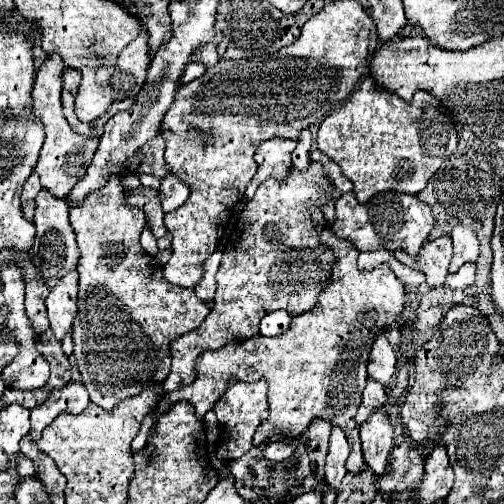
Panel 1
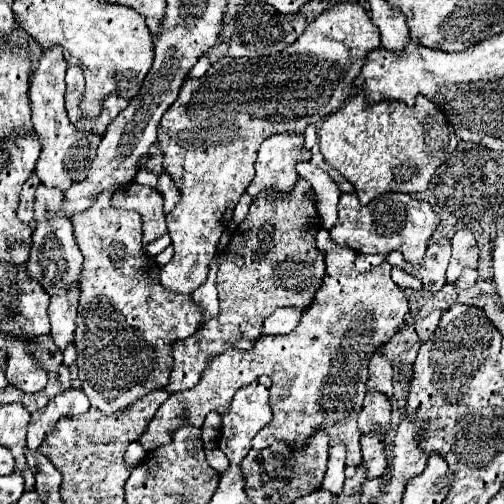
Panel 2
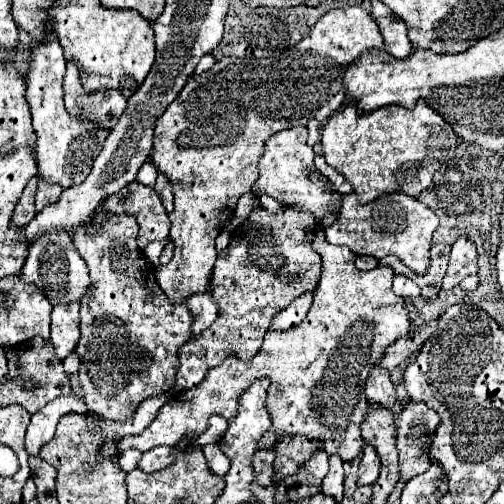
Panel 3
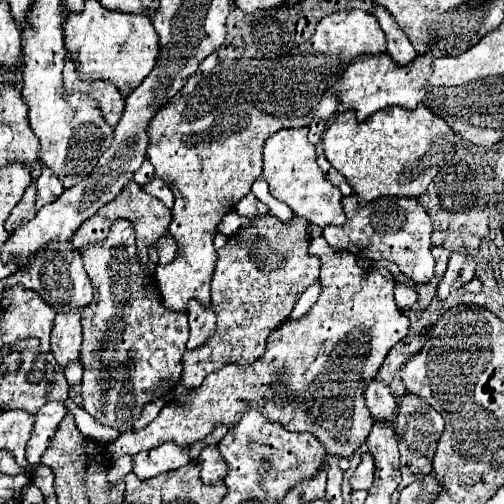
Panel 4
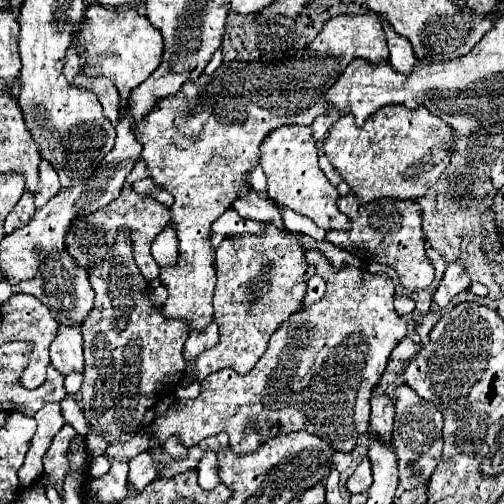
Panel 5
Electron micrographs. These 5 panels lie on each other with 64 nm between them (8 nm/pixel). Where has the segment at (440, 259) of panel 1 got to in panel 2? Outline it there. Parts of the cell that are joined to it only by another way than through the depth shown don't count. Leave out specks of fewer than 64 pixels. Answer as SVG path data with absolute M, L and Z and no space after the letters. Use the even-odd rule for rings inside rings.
M442 238L438 242L432 242L426 248L426 256L420 264L406 262L400 252L392 252L388 256L388 262L392 266L400 266L406 272L414 274L416 278L420 278L424 288L438 292L446 284L446 268L448 268L448 262L450 262L450 240Z

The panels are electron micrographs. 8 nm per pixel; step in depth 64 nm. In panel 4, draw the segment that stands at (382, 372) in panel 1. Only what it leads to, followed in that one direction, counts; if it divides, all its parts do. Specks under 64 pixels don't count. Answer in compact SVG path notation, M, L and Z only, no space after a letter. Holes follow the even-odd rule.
M380 376L372 378L364 394L366 394L366 406L374 420L392 420L394 418L396 396L392 394L390 386L380 380Z

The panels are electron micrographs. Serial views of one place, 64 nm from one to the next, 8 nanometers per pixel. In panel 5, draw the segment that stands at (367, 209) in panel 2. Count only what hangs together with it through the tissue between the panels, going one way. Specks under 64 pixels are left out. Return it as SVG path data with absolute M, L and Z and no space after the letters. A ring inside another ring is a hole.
M342 196L338 200L340 212L344 212L352 228L350 230L330 230L326 240L334 246L350 252L362 262L382 262L396 268L402 284L408 290L424 290L434 280L434 266L426 256L426 232L422 226L422 210L416 200L396 200L380 198L368 204L358 204L356 196Z

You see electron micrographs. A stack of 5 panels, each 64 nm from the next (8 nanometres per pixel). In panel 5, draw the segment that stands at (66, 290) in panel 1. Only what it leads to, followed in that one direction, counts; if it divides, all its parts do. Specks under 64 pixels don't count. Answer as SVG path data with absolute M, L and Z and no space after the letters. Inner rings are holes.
M60 324L56 338L50 344L50 360L56 370L64 376L78 370L84 370L84 356L82 356L82 332L78 324Z

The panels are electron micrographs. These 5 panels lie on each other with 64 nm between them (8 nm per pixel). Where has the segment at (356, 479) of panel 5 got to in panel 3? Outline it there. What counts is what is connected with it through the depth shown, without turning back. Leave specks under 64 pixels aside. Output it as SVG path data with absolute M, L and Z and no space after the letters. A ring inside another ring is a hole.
M364 444L364 452L362 452L362 460L360 460L360 478L358 478L358 486L376 482L378 474L380 474L380 456L378 456L378 452L376 452L374 446Z

